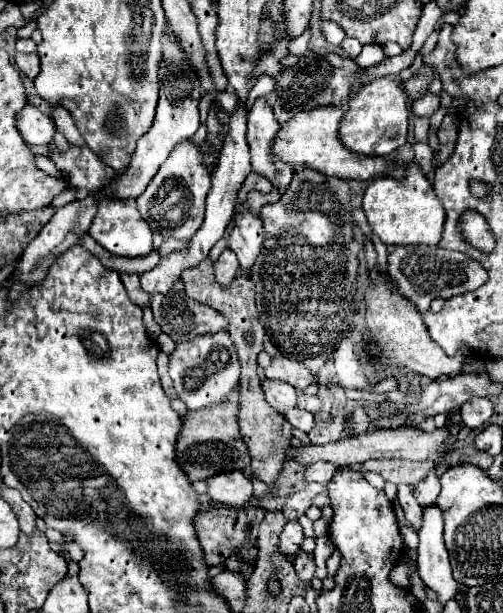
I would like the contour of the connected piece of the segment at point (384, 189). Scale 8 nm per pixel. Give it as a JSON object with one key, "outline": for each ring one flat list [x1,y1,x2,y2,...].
{"outline":[[414,160,408,162,408,178,404,178,404,180,398,180,392,176,374,178,364,194,362,206,364,206,364,212,368,216,372,230,388,246,390,244,394,244,394,246,402,246,402,244,404,246,406,244,436,246,442,238,446,210,438,202,438,198,432,190,432,184,428,182,420,164,416,164]]}

